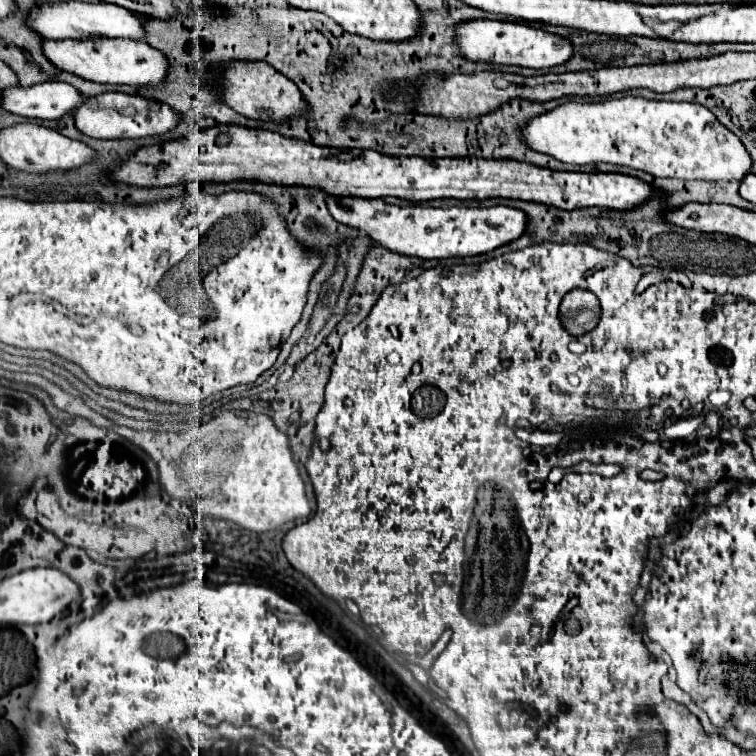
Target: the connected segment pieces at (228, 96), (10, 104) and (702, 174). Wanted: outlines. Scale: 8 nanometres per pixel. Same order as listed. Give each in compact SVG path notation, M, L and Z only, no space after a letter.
M233 62L225 66L221 78L225 88L223 102L251 120L271 120L275 124L283 124L295 118L295 114L299 116L307 110L307 102L301 90L289 78L279 74L273 66L267 66L265 62Z
M43 82L39 86L21 88L15 86L1 94L3 106L13 114L39 120L59 120L65 114L73 114L87 98L71 84Z
M629 96L599 104L569 102L533 118L521 138L533 150L561 162L611 162L663 178L741 182L753 166L743 142L709 108L693 102L655 102Z

